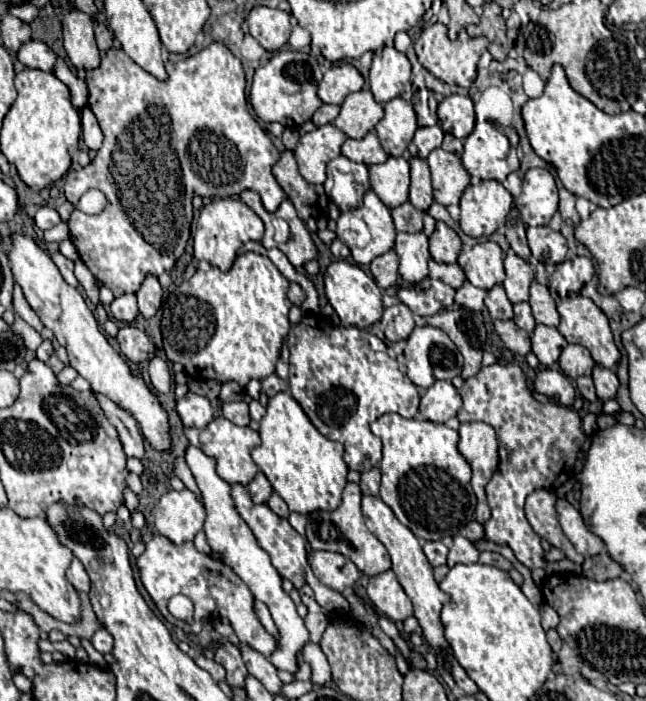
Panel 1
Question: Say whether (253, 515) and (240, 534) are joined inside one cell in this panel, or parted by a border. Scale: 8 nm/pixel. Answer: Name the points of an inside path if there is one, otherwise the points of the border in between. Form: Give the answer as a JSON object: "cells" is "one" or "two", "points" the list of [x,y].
{"cells":"two","points":[[230,485],[234,509],[237,509],[242,521],[245,521],[246,525],[253,531],[259,546],[267,551],[273,566],[282,576],[282,579]]}

